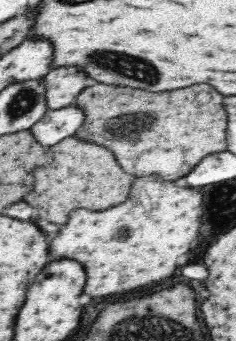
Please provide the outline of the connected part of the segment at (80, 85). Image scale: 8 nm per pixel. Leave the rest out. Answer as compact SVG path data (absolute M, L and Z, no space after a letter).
M61 65L53 68L44 77L48 109L69 107L76 97L94 82L79 67Z

